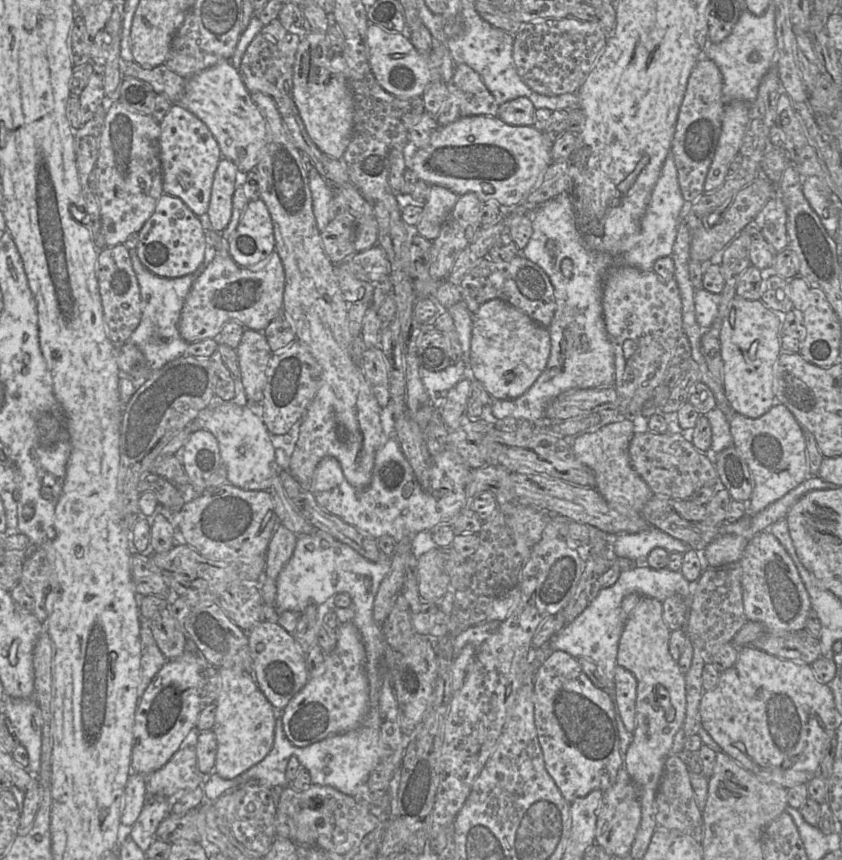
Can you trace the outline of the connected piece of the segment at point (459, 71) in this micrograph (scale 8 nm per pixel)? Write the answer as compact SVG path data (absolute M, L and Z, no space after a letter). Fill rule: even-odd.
M456 65L454 74L446 85L447 97L436 116L439 126L446 126L467 116L498 115L498 103L481 76L470 66Z

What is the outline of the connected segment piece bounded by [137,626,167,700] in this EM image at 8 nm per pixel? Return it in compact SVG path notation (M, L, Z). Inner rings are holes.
M149 626L140 628L140 640L141 659L139 685L137 689L138 700L143 695L158 671L167 662L166 657L157 646Z

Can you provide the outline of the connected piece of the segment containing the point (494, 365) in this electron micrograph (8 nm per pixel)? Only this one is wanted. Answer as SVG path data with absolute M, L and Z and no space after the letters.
M496 298L483 303L472 315L470 366L473 377L493 399L514 399L524 394L545 369L550 355L550 334L546 327L526 313Z

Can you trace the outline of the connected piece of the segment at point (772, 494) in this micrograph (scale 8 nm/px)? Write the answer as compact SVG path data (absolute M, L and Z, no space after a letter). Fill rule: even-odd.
M781 403L758 418L734 413L729 419L733 445L745 459L753 480L750 499L745 501L745 514L754 515L780 499L808 478L806 444L802 429L790 410Z

